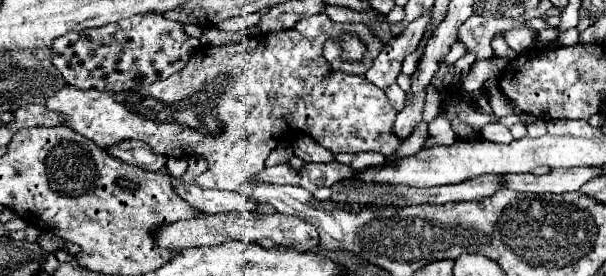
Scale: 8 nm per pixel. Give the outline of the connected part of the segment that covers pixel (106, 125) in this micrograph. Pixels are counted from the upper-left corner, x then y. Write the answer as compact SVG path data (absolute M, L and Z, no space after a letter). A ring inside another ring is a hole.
M284 30L274 34L258 34L236 44L206 46L206 50L200 46L190 56L188 64L166 80L122 92L80 90L74 86L64 86L52 96L46 96L46 106L50 110L62 112L66 116L68 128L90 138L102 148L108 148L120 140L136 138L150 144L164 156L204 156L208 160L208 170L196 178L202 188L236 190L242 182L250 180L254 174L260 174L266 168L264 162L282 140L282 136L292 140L300 134L308 134L334 154L378 152L386 158L392 158L392 154L396 154L406 140L394 132L396 108L390 104L390 100L386 100L386 92L366 82L364 76L334 72L322 56L324 42L326 36L310 40L294 30Z

